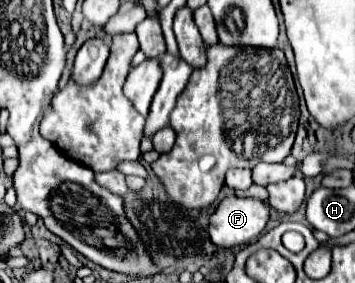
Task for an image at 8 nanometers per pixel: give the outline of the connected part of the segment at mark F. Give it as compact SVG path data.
M227 196L209 218L209 236L221 248L249 244L269 220L269 206L255 198Z

